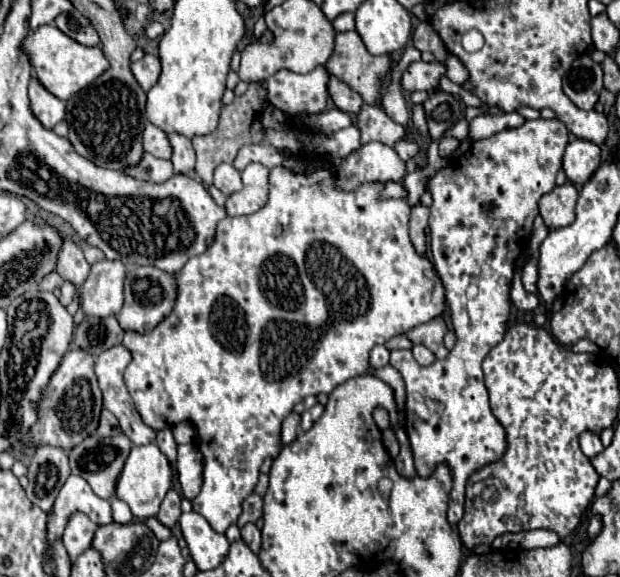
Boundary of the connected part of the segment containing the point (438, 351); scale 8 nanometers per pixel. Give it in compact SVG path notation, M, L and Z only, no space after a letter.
M441 317L425 323L425 325L419 325L415 329L411 329L407 333L407 337L411 339L411 343L419 343L419 345L425 345L437 359L445 359L449 355L447 347L443 345L443 337L447 333L447 325Z

